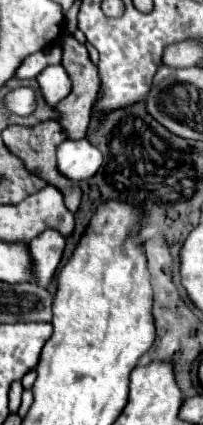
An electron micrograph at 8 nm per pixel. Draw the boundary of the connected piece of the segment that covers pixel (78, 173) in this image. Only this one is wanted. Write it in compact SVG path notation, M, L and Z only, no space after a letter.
M66 139L58 145L58 169L72 181L90 179L102 165L102 153L88 139Z

